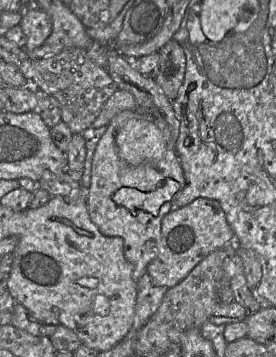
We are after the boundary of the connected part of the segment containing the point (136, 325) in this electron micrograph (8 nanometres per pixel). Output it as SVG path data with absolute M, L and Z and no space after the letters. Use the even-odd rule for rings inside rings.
M147 273L141 276L137 281L137 300L133 326L125 335L125 339L136 340L138 331L157 311L168 289L154 285Z

